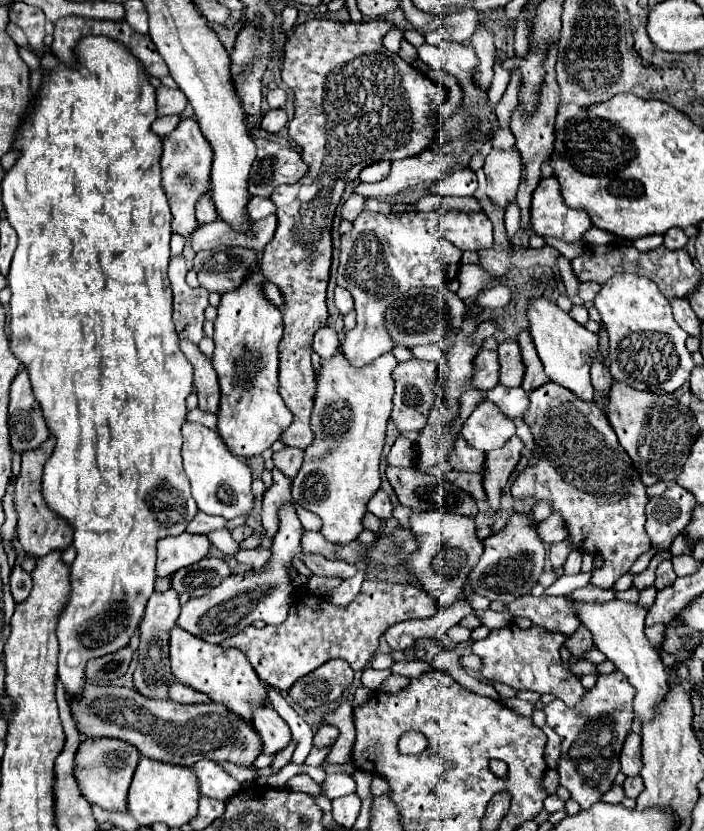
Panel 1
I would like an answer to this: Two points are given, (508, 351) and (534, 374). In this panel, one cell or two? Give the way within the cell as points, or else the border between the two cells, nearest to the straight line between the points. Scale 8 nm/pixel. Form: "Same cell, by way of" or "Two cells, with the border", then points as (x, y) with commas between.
Two cells, with the border (516, 340), (519, 343), (521, 349), (521, 358), (523, 359), (523, 364), (525, 365), (525, 373), (521, 387)

